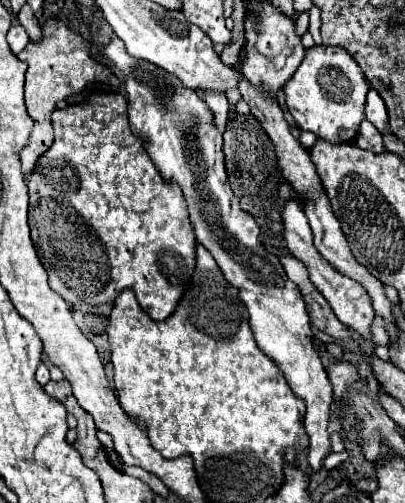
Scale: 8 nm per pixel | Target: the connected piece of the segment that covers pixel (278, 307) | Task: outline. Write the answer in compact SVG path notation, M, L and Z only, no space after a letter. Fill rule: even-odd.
M112 35L100 55L114 69L124 73L128 93L128 117L136 137L142 139L150 159L168 183L176 183L186 199L190 221L198 243L202 243L216 259L226 281L238 291L238 299L250 313L250 329L258 347L274 359L276 367L286 375L294 395L306 403L304 427L310 437L308 463L314 473L322 469L324 457L330 453L328 417L332 405L332 385L326 377L322 361L314 349L310 317L298 285L292 283L278 257L264 249L260 227L252 215L244 213L240 199L234 195L222 153L222 133L214 125L214 115L196 91L186 91L174 75L158 71L152 63L136 61L126 55L124 43Z

